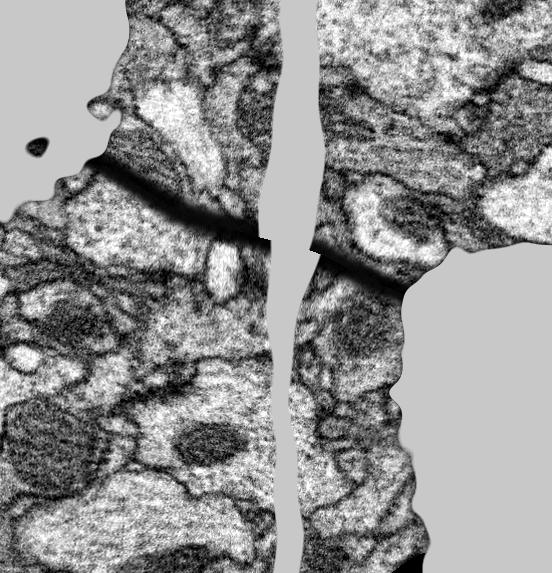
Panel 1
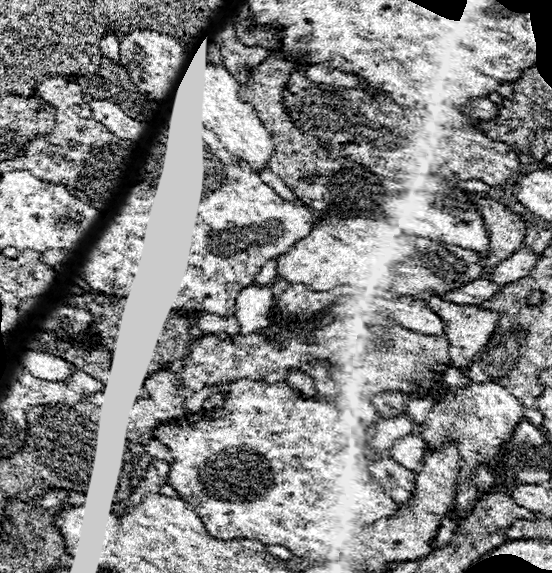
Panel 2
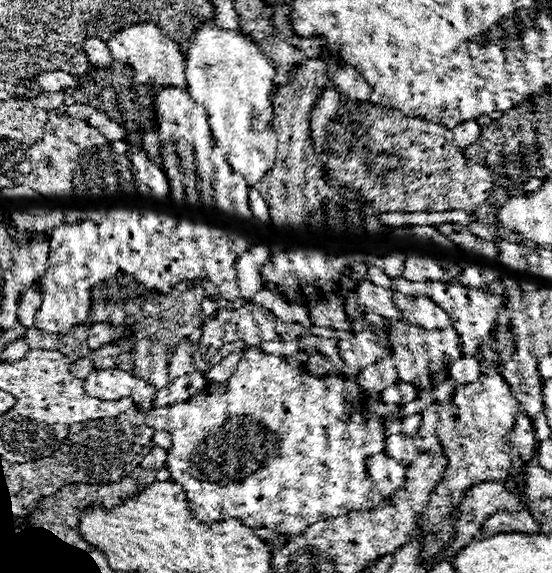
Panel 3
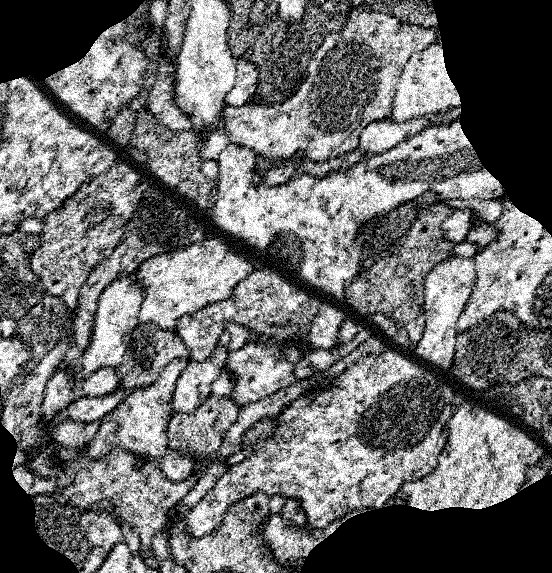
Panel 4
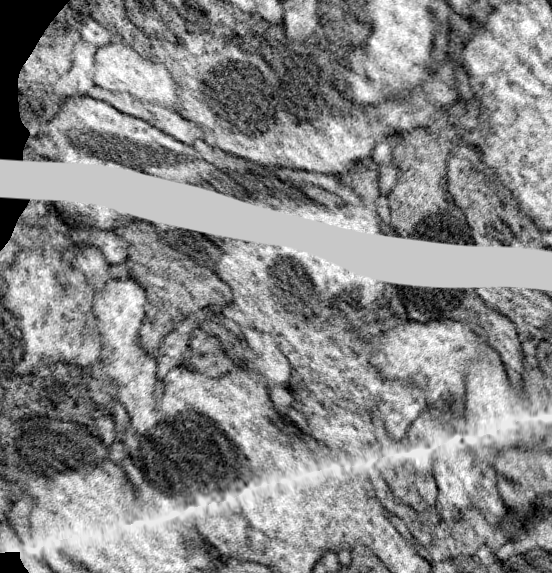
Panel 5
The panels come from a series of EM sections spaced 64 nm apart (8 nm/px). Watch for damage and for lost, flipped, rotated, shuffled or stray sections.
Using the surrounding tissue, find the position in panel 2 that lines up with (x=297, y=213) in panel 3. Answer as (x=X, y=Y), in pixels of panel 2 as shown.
(x=305, y=175)

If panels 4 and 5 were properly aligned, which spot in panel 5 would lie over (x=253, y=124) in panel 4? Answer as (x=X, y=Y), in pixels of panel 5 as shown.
(x=340, y=132)

